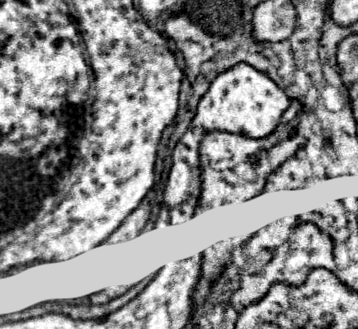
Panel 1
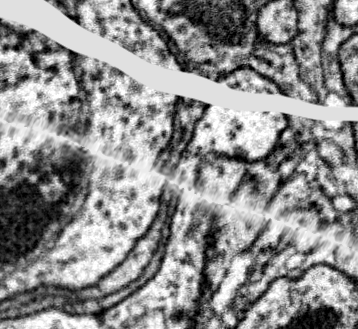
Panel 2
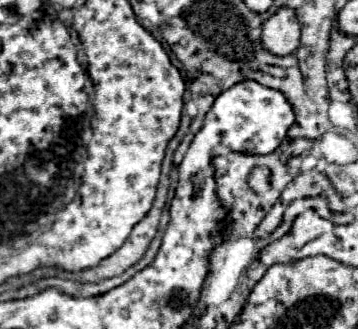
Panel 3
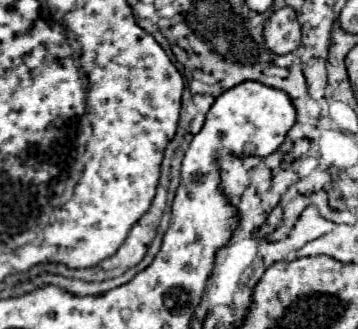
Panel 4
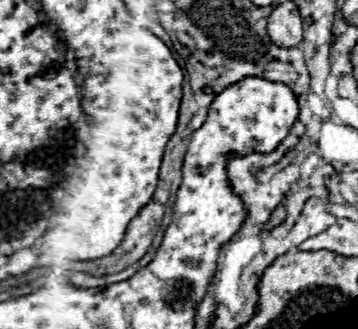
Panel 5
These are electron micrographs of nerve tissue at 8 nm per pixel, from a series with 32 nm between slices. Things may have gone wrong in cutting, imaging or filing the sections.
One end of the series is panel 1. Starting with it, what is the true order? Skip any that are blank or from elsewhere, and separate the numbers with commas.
1, 2, 3, 4, 5

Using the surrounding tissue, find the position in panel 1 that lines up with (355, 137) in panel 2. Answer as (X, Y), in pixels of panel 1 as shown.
(357, 118)

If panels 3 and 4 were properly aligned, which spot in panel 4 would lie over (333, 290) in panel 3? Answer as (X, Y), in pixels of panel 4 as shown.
(333, 290)

